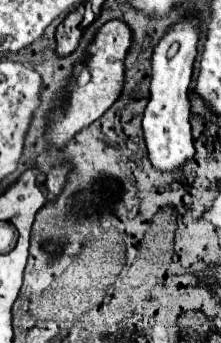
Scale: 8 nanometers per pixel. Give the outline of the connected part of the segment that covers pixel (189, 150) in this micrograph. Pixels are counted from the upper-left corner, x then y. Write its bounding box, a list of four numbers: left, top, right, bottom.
[142,19,198,173]

